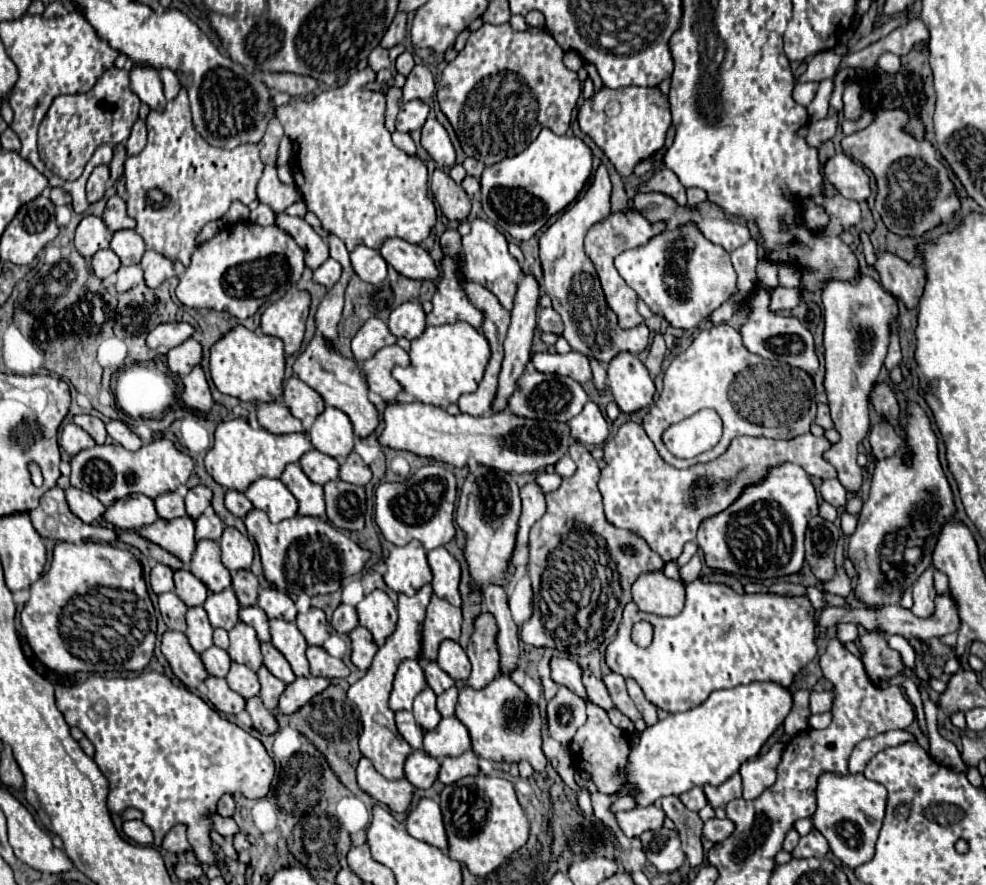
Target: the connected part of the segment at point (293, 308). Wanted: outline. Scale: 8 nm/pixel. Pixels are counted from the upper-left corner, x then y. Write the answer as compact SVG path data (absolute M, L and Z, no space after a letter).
M297 290L293 296L285 296L261 314L261 332L277 336L285 344L285 354L291 356L301 348L305 336L305 322L309 316L311 296L305 290Z

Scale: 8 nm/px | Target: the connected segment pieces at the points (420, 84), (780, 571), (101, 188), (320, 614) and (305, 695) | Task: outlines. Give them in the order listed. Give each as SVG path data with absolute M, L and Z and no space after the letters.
M417 64L413 72L407 76L407 82L403 86L403 100L421 100L429 102L435 93L435 80L429 68L423 64Z
M783 464L771 470L763 482L749 486L739 496L739 500L733 506L729 506L725 512L705 520L697 532L697 544L703 550L705 564L709 568L719 568L723 572L737 576L749 576L753 580L773 580L773 578L791 576L801 572L803 568L805 530L809 518L815 514L817 514L817 494L809 476L795 464Z
M97 166L87 180L87 202L97 202L105 194L105 182L109 180L109 166Z
M311 608L305 614L297 614L297 628L303 632L305 640L311 646L323 646L323 642L329 638L325 612L319 608Z
M301 676L295 682L287 684L285 692L279 698L279 710L283 714L293 714L295 710L299 710L299 706L307 704L315 694L323 692L327 686L329 686L327 678L315 678L315 676L303 678Z

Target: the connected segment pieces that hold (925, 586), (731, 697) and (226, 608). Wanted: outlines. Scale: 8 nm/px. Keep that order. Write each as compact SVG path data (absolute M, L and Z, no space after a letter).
M929 566L919 578L917 582L913 584L913 608L911 612L915 616L921 616L921 618L927 618L931 616L931 610L933 608L933 600L935 600L935 588L933 588L933 568Z
M753 682L747 686L735 686L729 690L715 690L703 704L679 712L669 714L667 718L659 720L655 726L645 728L641 734L641 740L637 746L631 746L629 752L629 764L619 770L619 774L625 776L623 786L617 796L625 790L627 796L635 798L635 804L639 808L653 804L661 796L681 796L683 792L691 790L693 786L719 786L727 778L731 778L743 762L757 756L761 746L767 742L767 738L783 724L785 716L791 712L791 692L789 688L783 688L773 682Z
M225 588L223 592L211 592L203 608L213 628L231 630L239 622L239 602L231 588Z

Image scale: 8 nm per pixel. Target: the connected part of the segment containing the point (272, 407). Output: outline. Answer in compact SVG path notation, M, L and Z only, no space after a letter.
M261 402L257 404L257 420L259 424L273 434L291 434L303 432L301 420L297 420L285 404L279 402Z

